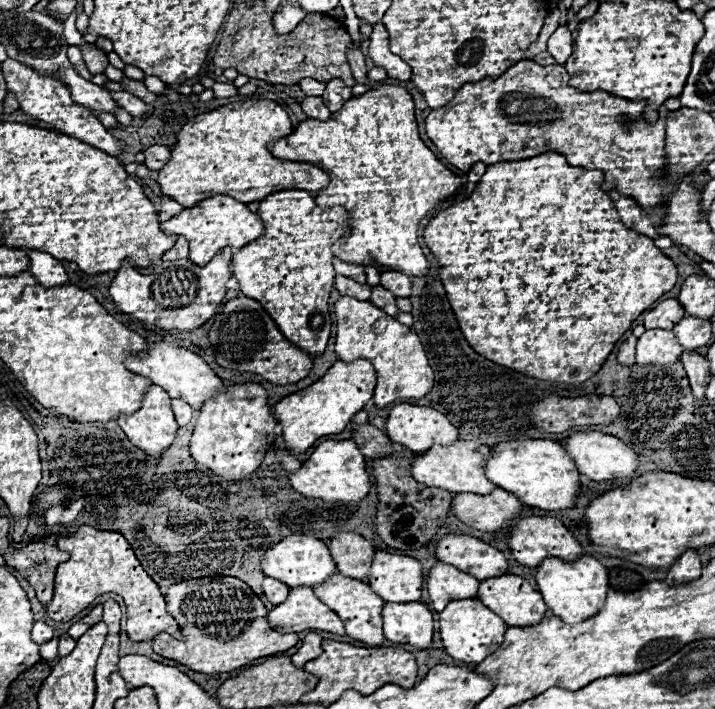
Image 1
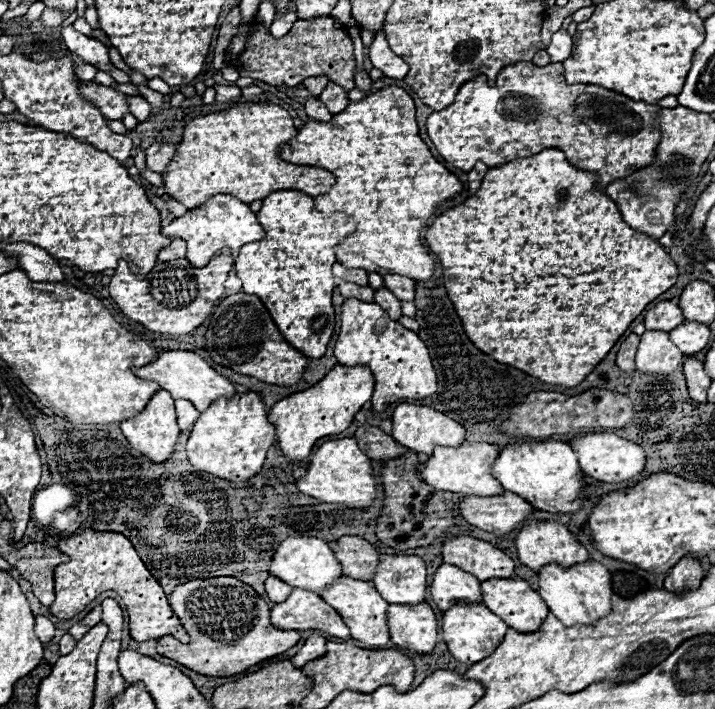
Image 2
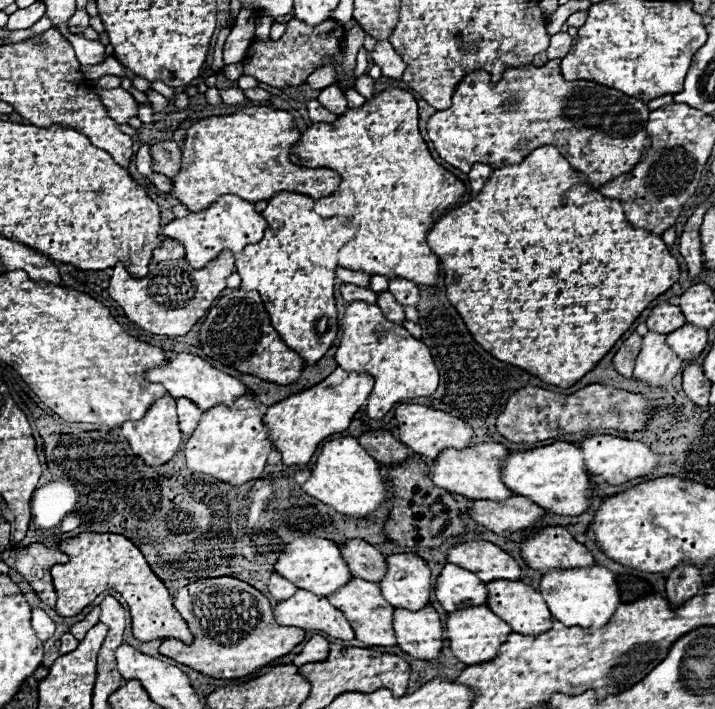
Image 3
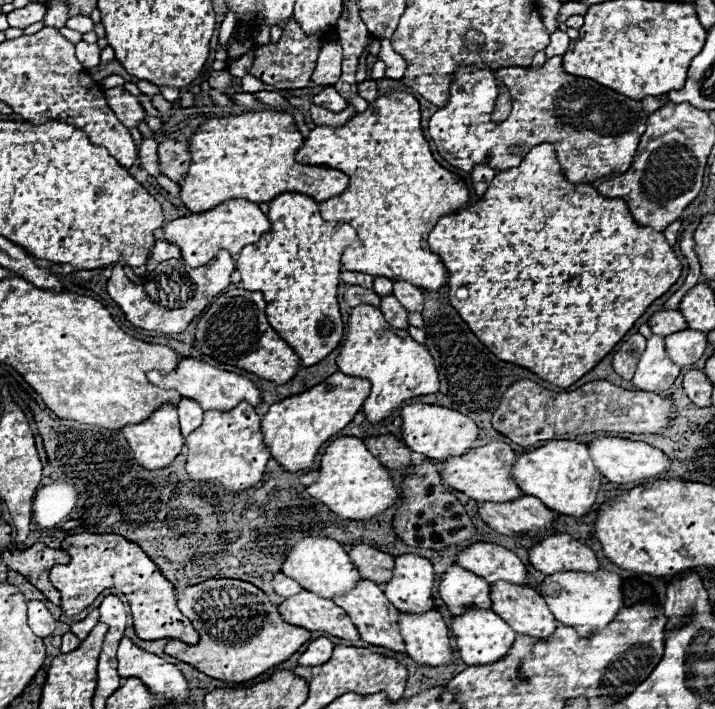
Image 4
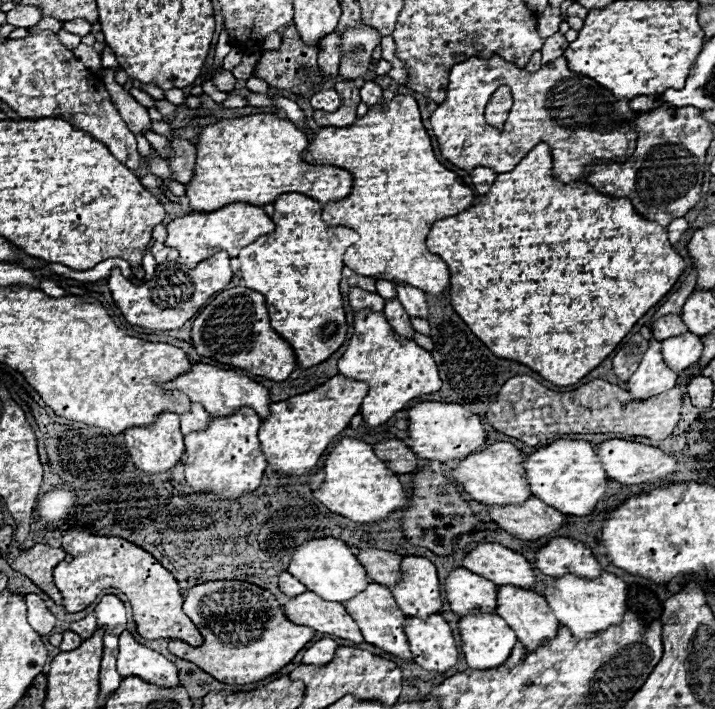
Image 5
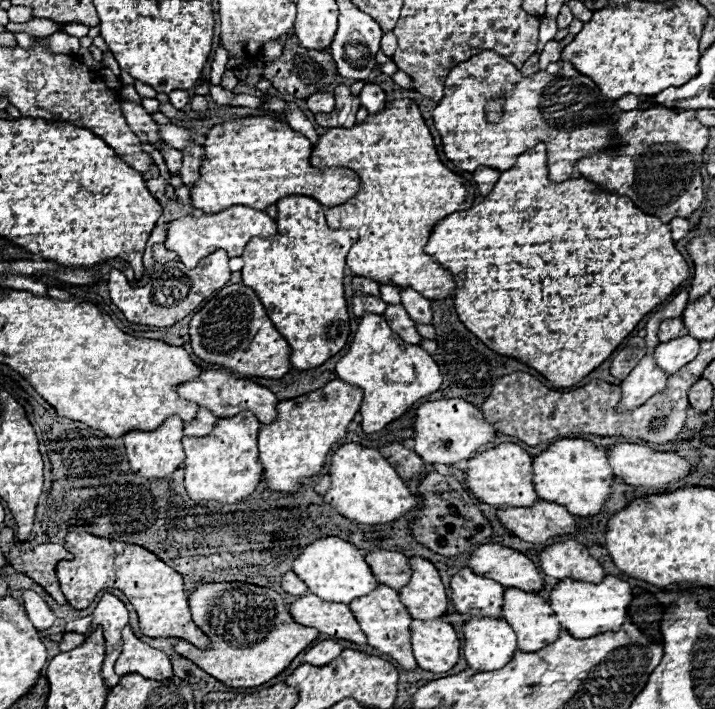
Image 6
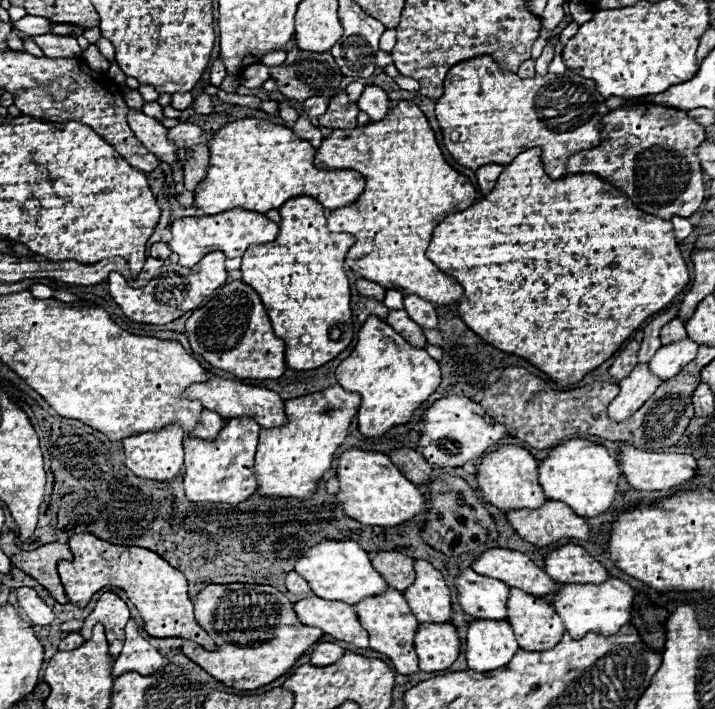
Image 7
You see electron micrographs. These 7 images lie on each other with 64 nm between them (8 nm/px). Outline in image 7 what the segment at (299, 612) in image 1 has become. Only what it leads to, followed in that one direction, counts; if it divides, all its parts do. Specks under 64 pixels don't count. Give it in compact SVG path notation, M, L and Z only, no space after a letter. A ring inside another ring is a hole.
M306 596L294 604L294 612L306 626L320 628L324 634L350 642L358 648L368 648L368 632L360 626L358 616L350 604Z

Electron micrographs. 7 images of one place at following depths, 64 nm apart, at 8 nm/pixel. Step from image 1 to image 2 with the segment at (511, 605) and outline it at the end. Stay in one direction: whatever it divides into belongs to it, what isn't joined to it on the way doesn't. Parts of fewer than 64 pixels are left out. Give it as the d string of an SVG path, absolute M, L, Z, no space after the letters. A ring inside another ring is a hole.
M494 578L482 582L482 604L498 614L510 628L534 632L548 616L548 608L536 590L520 578Z

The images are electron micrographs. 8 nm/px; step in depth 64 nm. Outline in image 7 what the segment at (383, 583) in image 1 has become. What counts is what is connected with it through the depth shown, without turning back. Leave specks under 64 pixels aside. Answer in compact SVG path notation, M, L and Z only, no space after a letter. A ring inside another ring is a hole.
M414 560L416 580L404 590L404 598L418 622L448 622L452 596L444 576L426 560Z

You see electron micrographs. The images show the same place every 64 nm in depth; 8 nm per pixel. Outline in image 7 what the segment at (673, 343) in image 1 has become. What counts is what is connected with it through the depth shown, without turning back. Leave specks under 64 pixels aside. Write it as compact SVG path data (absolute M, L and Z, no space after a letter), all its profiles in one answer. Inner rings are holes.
M638 364L620 384L620 394L608 406L608 414L612 420L626 420L630 418L662 384L658 376L654 376L648 364Z

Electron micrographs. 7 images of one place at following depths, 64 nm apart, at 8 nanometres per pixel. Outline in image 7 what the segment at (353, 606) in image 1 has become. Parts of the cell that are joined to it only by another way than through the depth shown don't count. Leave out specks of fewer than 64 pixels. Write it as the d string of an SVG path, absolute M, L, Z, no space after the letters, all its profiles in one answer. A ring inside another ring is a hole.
M388 588L378 596L368 596L366 600L354 604L354 610L358 612L358 620L362 620L362 626L370 634L370 648L392 658L398 674L418 672L418 658L414 652L414 632L418 628L418 620L410 612L402 592Z

